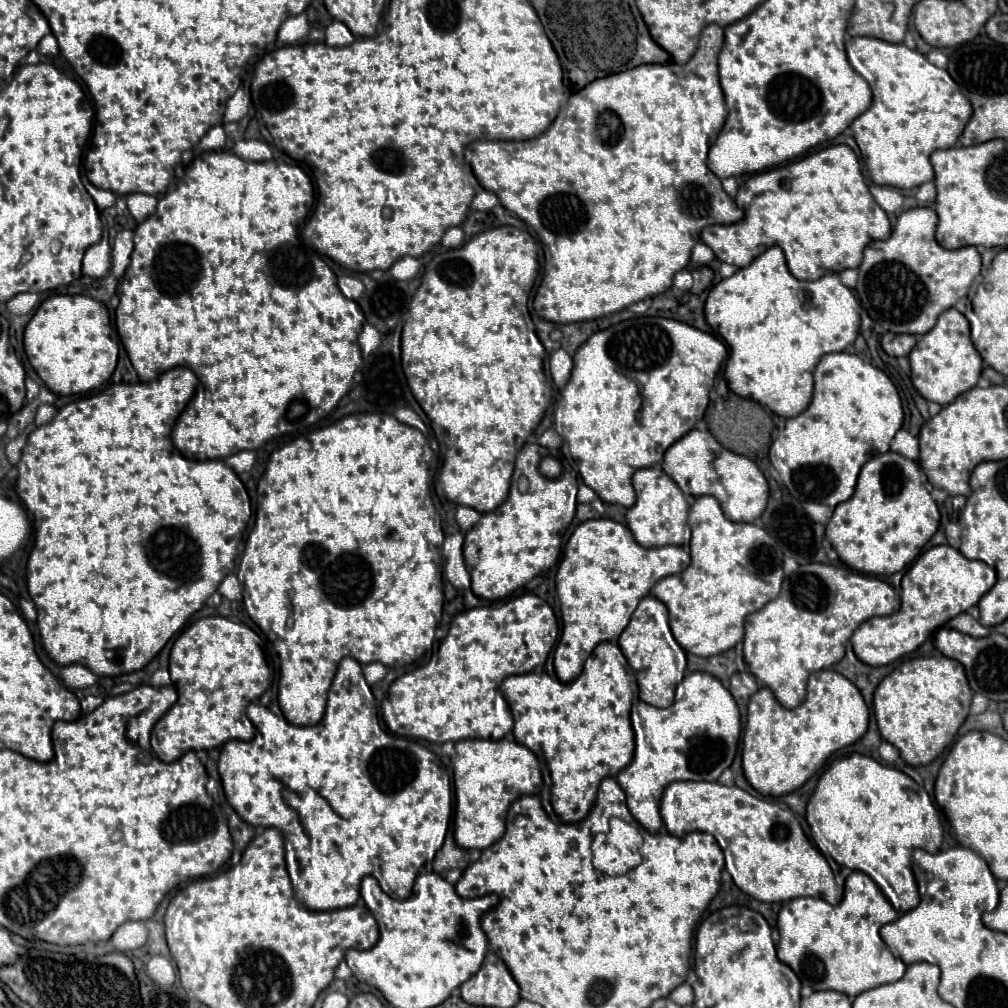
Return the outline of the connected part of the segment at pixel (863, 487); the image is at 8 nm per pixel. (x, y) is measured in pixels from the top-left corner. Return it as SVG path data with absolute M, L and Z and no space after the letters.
M888 452L872 456L862 466L852 498L834 508L826 524L826 538L852 570L890 576L918 558L939 524L938 506L924 488L918 464L902 454Z

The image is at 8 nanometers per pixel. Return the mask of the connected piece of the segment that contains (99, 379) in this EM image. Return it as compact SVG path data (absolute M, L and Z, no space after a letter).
M83 294L46 298L24 332L24 350L42 382L61 396L84 394L110 380L117 366L119 343L112 336L110 316L102 302Z

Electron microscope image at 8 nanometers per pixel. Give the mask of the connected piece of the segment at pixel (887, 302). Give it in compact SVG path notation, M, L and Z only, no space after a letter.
M912 208L898 216L890 238L870 242L858 268L858 298L870 318L884 330L896 334L926 334L936 324L940 312L964 298L980 274L978 250L946 250L936 238L938 216L934 208Z

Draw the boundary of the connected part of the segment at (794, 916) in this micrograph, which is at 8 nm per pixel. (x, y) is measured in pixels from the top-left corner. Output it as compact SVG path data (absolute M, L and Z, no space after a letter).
M852 872L846 878L844 900L838 906L822 898L794 898L782 906L778 914L778 958L812 990L836 990L854 998L904 976L906 964L894 958L880 938L880 928L896 918L898 912L874 880L864 872Z

